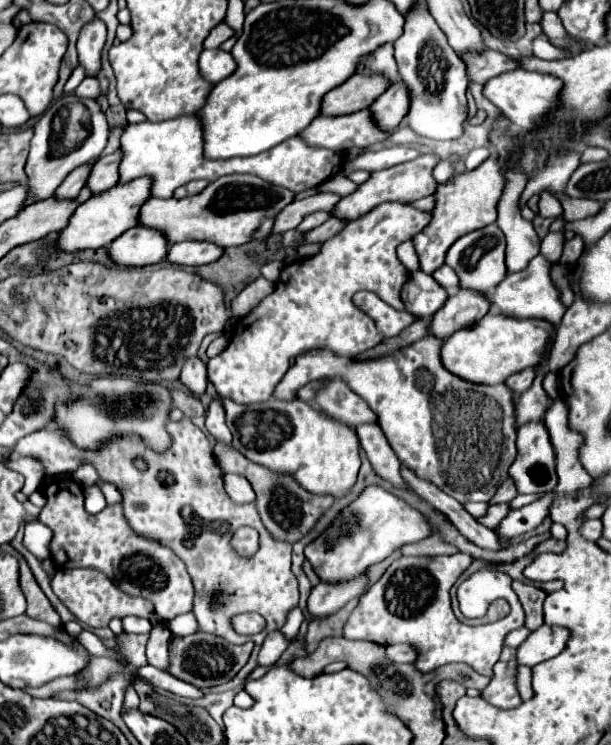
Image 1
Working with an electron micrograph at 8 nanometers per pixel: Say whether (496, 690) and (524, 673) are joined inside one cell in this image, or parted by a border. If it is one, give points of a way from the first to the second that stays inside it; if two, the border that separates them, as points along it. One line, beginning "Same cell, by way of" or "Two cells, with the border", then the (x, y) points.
Two cells, with the border (519, 665), (517, 673), (517, 687), (523, 701)

